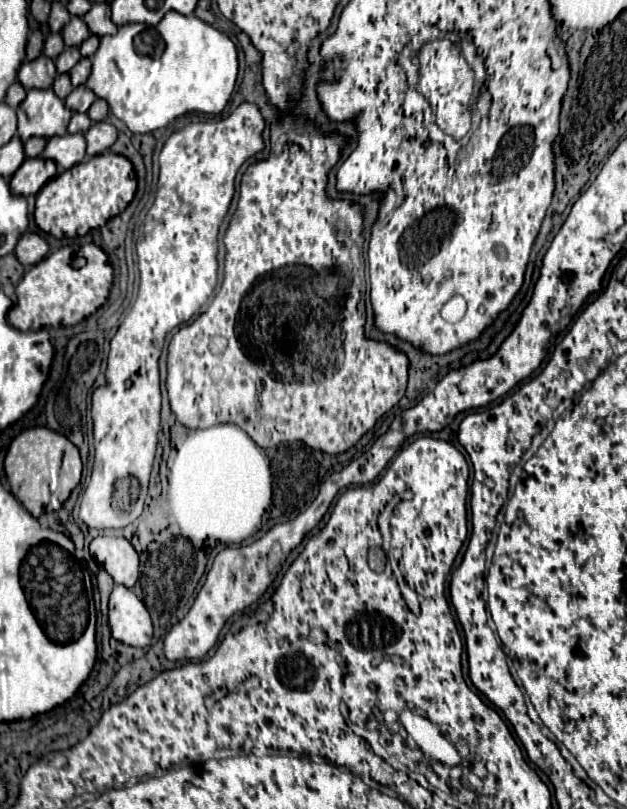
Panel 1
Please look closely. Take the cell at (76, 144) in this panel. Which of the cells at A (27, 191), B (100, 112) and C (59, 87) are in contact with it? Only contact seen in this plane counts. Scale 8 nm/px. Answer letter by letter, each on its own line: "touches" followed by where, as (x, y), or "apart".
A: touches (53, 160)
B: apart
C: apart

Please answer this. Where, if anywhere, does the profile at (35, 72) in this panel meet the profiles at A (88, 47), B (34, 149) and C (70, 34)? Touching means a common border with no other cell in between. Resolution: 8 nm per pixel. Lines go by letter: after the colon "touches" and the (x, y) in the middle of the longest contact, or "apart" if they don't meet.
A: apart
B: apart
C: apart

